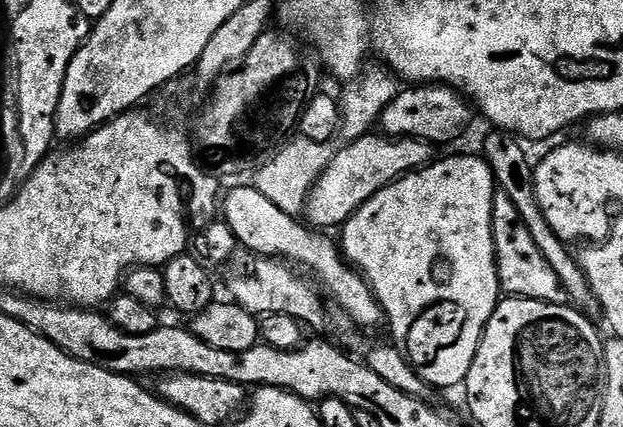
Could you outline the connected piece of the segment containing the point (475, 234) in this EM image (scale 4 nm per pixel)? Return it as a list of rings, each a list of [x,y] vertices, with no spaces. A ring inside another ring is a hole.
[[[454,154],[451,158],[439,157],[431,161],[430,165],[423,166],[421,170],[414,170],[405,174],[392,184],[388,184],[372,200],[368,200],[354,213],[351,218],[342,223],[340,233],[340,249],[343,258],[366,279],[370,291],[378,297],[382,306],[385,321],[390,321],[390,334],[395,343],[400,347],[407,362],[413,366],[418,377],[426,381],[427,387],[434,386],[458,386],[465,383],[468,372],[472,368],[472,360],[476,356],[478,346],[482,343],[482,333],[486,331],[486,325],[490,317],[494,315],[500,301],[500,287],[498,285],[498,261],[494,255],[494,237],[492,236],[492,204],[494,203],[494,192],[496,183],[494,173],[486,159],[474,154]]]

